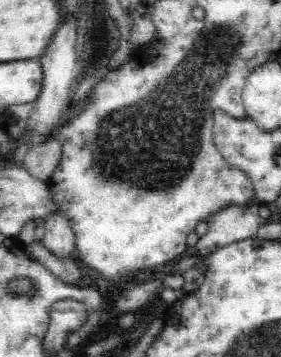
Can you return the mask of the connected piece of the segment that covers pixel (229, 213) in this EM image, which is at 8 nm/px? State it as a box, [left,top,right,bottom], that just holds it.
[196,201,265,258]

